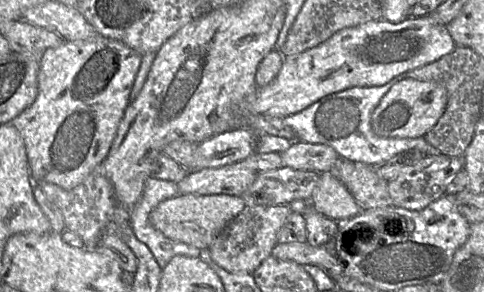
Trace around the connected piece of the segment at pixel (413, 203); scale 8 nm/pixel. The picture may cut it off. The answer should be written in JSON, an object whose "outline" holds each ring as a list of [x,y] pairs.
{"outline":[[[426,155],[415,164],[404,168],[397,177],[388,182],[392,205],[414,211],[424,209],[446,194],[447,185],[461,169],[463,169],[462,157]]]}

